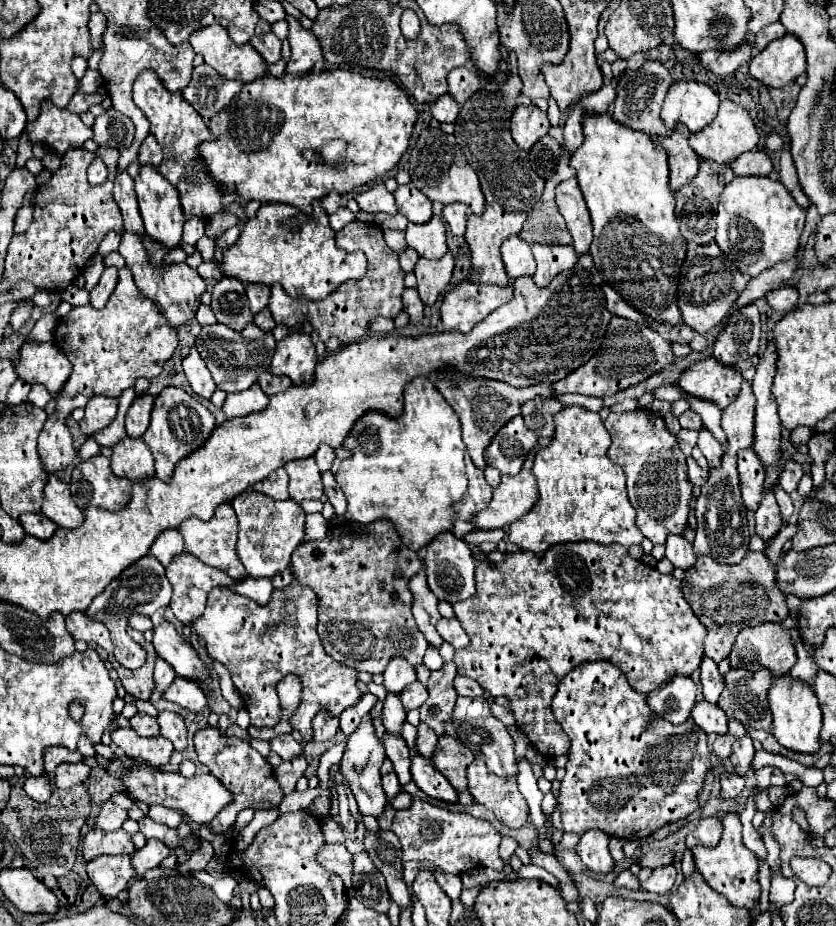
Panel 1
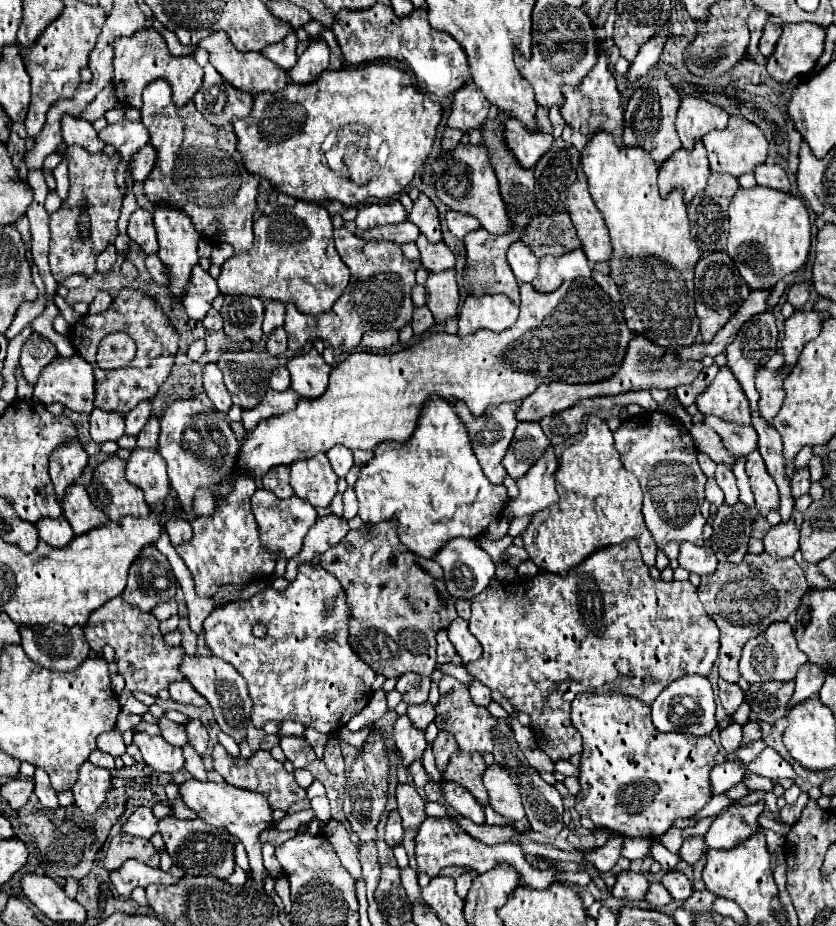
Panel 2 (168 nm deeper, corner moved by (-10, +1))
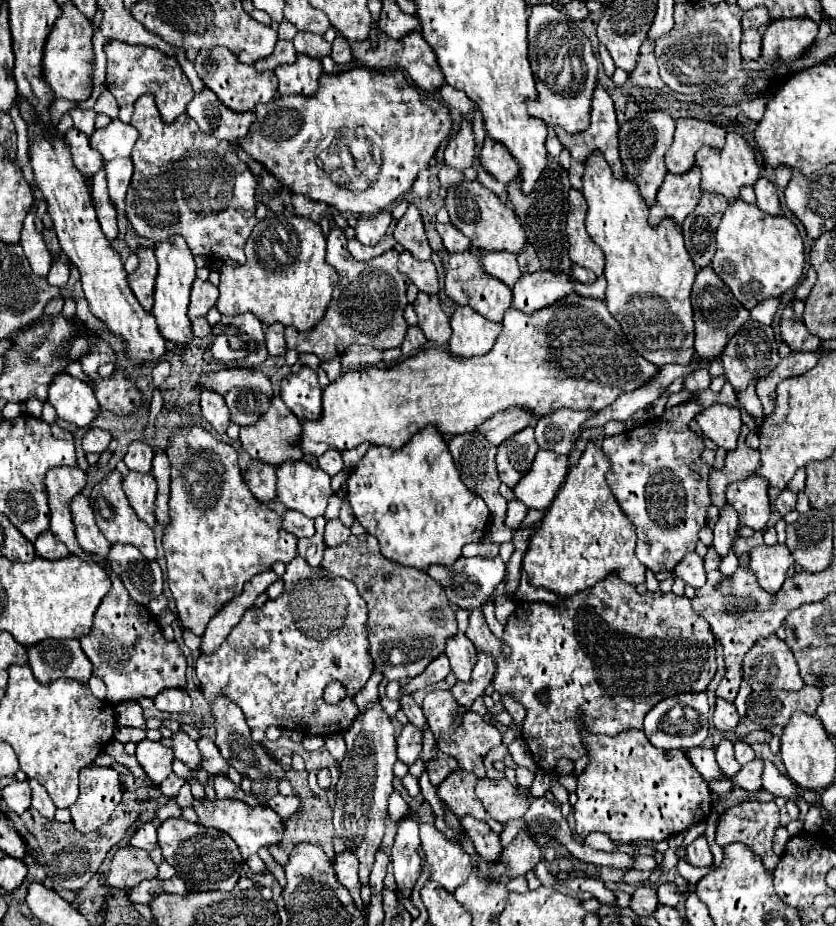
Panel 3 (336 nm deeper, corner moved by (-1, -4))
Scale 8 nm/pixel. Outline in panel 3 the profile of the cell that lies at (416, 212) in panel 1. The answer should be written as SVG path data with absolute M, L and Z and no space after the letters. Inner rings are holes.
M408 205L408 211L404 213L404 217L398 221L396 229L394 229L394 239L408 251L412 253L414 259L418 261L428 261L430 259L430 245L424 233L424 225L422 225L422 217L416 205Z

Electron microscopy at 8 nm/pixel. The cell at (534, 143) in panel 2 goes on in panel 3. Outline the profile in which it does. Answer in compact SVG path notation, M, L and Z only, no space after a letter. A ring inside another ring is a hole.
M490 137L484 139L478 161L496 181L504 185L508 185L518 177L518 163L510 157L510 153L506 153L506 149L502 149L502 145L490 141Z

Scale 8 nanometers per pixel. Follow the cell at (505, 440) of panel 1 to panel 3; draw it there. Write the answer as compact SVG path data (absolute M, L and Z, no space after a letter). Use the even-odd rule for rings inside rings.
M526 427L514 437L506 439L496 453L500 481L506 483L508 487L514 487L526 475L526 471L530 471L536 451L538 451L538 445L534 441L532 427Z

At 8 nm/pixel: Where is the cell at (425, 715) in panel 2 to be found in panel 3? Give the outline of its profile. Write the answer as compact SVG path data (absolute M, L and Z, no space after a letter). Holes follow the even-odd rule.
M406 725L398 737L398 761L412 765L422 753L422 731L414 725Z

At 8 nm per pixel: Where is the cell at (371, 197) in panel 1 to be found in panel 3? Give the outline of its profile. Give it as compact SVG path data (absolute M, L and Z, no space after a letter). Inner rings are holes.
M382 211L382 213L366 217L366 219L358 219L358 223L354 227L356 239L362 245L376 245L386 235L390 221L392 221L392 215L388 211Z

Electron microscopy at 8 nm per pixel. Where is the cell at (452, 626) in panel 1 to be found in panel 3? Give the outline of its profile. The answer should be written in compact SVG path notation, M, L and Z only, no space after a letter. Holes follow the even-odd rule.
M458 633L450 645L446 645L446 657L450 659L452 671L458 677L458 681L468 683L472 677L472 669L476 665L476 647L474 643L464 635Z

